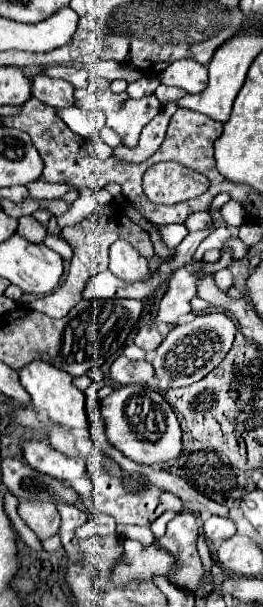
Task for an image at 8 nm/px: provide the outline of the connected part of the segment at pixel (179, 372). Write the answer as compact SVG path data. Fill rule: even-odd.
M219 311L205 313L187 325L173 327L165 337L165 341L155 349L155 357L153 357L153 369L161 387L163 389L187 387L203 379L229 353L235 333L237 333L235 323L225 313L219 313Z

